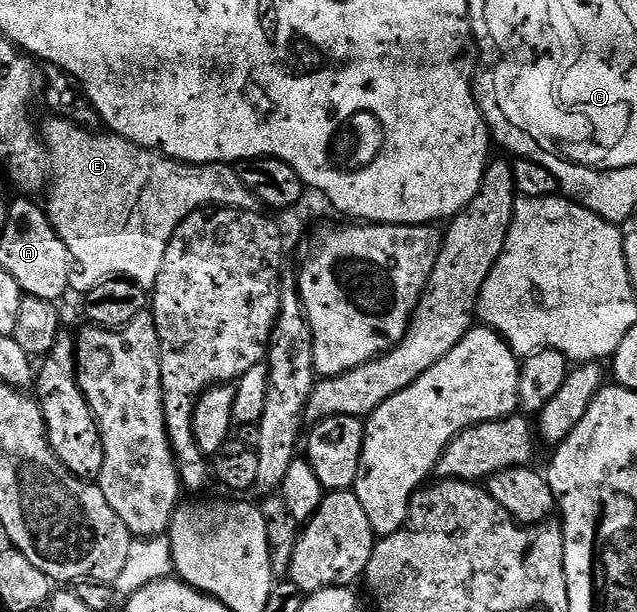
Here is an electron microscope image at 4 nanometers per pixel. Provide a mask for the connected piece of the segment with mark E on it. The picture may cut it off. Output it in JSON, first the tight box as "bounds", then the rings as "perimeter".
{"bounds":[40,115,263,295],"perimeter":[[[50,115],[47,118],[40,125],[40,136],[48,154],[50,193],[50,198],[44,201],[44,208],[56,235],[60,235],[64,247],[68,247],[70,260],[76,266],[77,272],[72,277],[73,292],[86,295],[111,278],[125,279],[146,291],[153,290],[156,275],[160,275],[160,267],[164,263],[164,251],[168,251],[168,243],[184,219],[207,207],[263,212],[262,201],[244,187],[238,178],[237,168],[229,164],[187,165],[184,161],[174,161],[152,149],[140,147],[117,133],[83,129],[63,117]]]}

